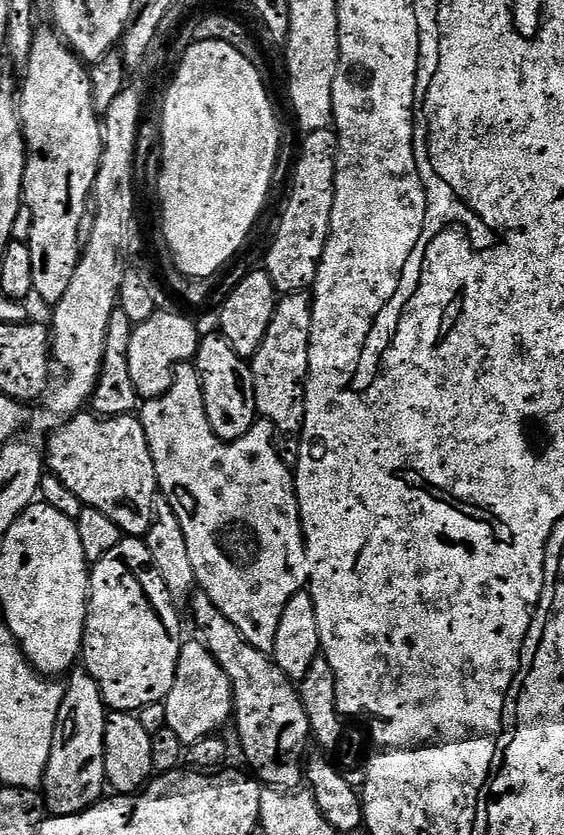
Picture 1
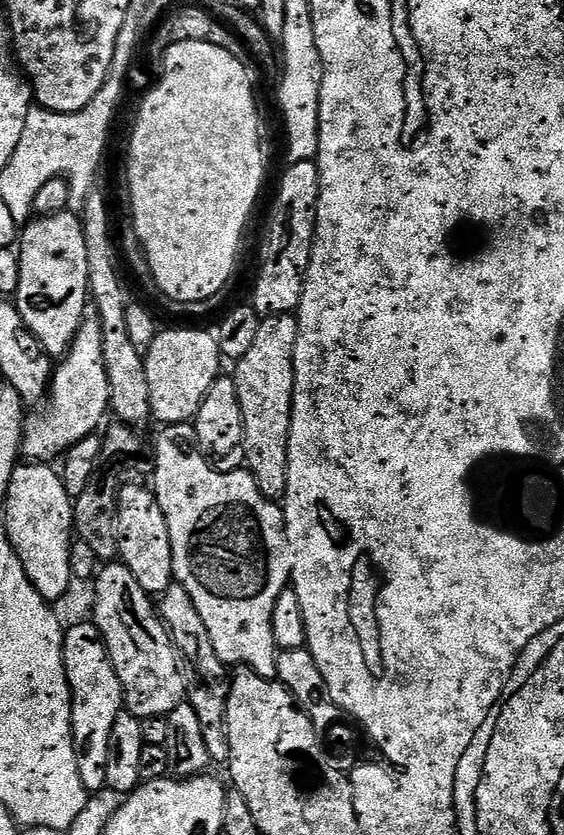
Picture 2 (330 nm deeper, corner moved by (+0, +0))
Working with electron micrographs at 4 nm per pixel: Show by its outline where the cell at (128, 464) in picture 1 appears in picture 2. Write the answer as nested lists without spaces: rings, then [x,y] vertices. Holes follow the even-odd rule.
[[[136,484],[133,488],[125,487],[120,494],[120,505],[116,508],[120,537],[118,538],[118,560],[125,564],[138,578],[138,586],[149,594],[162,594],[174,582],[172,574],[172,547],[170,530],[158,506],[156,493],[151,487]]]

